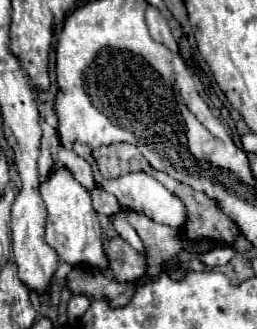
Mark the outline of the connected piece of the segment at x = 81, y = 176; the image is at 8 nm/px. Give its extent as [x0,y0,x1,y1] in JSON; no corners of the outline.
[53,148,95,190]

